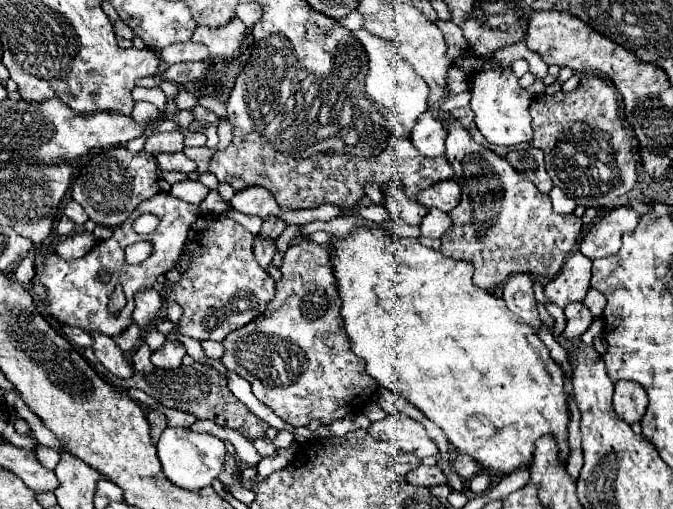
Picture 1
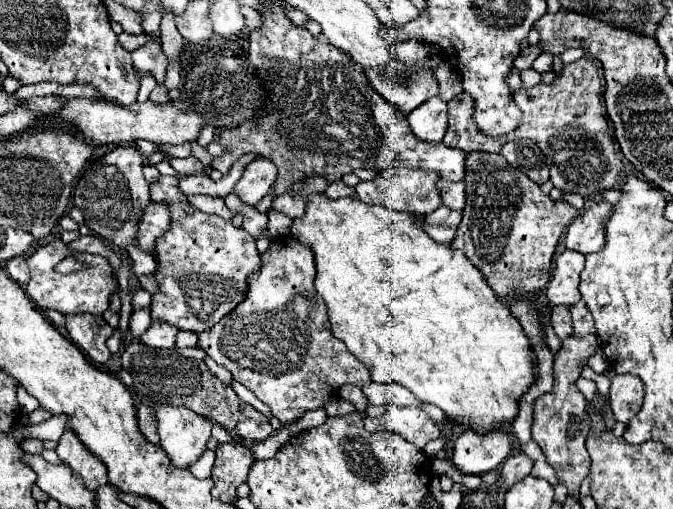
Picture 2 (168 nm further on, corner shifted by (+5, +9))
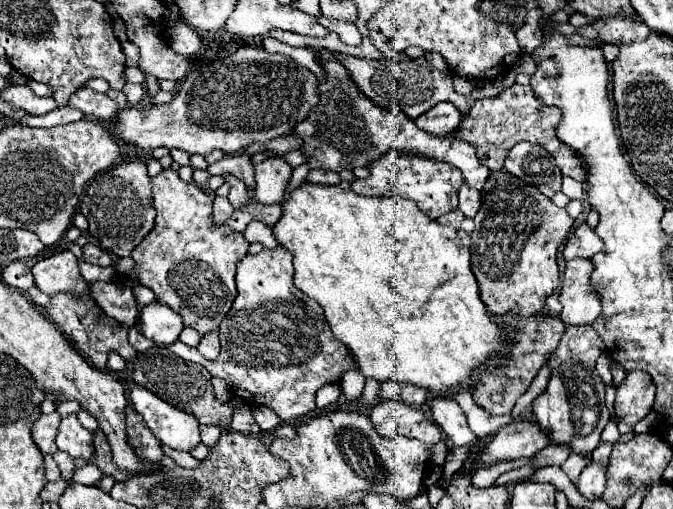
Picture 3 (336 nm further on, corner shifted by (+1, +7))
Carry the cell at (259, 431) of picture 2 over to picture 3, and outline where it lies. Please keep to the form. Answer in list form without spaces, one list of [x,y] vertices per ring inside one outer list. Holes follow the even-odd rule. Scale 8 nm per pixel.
[[[240,407],[240,409],[236,409],[230,427],[232,427],[234,431],[246,433],[246,435],[258,435],[258,433],[260,433],[260,427],[256,425],[256,421],[254,421],[254,417],[252,417],[250,407]]]

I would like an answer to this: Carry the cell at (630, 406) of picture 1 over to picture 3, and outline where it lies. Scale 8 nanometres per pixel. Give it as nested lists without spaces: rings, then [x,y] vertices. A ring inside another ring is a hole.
[[[630,371],[622,381],[622,385],[618,385],[616,389],[614,409],[616,409],[618,421],[632,427],[640,419],[644,419],[652,411],[654,393],[656,389],[648,373]]]

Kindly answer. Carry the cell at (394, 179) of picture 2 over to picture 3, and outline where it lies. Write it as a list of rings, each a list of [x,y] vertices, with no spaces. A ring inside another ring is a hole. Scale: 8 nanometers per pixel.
[[[390,151],[386,157],[374,161],[370,167],[370,177],[356,179],[352,183],[352,191],[358,195],[374,197],[374,195],[400,195],[406,199],[412,199],[418,203],[422,213],[426,213],[432,219],[438,219],[440,215],[452,211],[458,207],[458,189],[464,183],[462,173],[446,163],[436,163],[424,157],[412,157],[402,151]]]

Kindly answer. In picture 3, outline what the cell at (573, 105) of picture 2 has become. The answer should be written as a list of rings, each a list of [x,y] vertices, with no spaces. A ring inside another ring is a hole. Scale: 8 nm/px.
[[[514,83],[512,87],[508,87],[496,97],[474,101],[468,113],[462,113],[462,121],[458,129],[454,131],[454,137],[460,141],[472,143],[476,147],[478,161],[492,171],[498,171],[504,165],[504,159],[514,143],[518,141],[538,143],[556,159],[562,175],[572,177],[580,183],[586,183],[588,173],[586,173],[582,157],[574,153],[574,149],[568,149],[568,145],[558,141],[556,137],[556,125],[560,123],[560,119],[562,119],[562,111],[558,107],[544,105],[544,101],[538,95],[534,95],[534,89],[530,85]]]

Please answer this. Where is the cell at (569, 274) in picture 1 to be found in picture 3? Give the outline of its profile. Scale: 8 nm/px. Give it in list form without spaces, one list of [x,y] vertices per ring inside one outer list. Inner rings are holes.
[[[570,259],[566,261],[564,281],[560,289],[562,315],[560,319],[566,325],[586,325],[592,323],[600,313],[598,295],[590,289],[590,259]]]

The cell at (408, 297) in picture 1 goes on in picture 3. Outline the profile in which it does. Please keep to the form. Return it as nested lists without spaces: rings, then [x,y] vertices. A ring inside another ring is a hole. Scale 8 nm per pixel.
[[[302,183],[290,195],[290,199],[282,201],[282,207],[284,207],[284,215],[274,225],[274,235],[276,235],[278,243],[282,247],[286,247],[288,251],[292,251],[292,255],[294,255],[296,285],[306,295],[310,295],[312,299],[316,299],[320,303],[334,337],[340,343],[344,343],[358,357],[358,365],[360,365],[360,371],[364,373],[364,377],[372,377],[376,381],[394,379],[400,383],[410,383],[410,385],[422,387],[422,389],[430,391],[432,395],[448,395],[450,391],[454,391],[454,387],[468,381],[478,367],[502,363],[502,359],[506,357],[504,349],[508,347],[508,341],[504,341],[508,337],[506,327],[500,325],[488,313],[484,301],[480,299],[480,287],[478,287],[478,281],[476,281],[472,267],[470,267],[470,251],[466,245],[460,243],[454,227],[440,225],[438,221],[426,217],[418,209],[418,205],[414,205],[414,201],[410,201],[410,199],[404,199],[404,197],[362,197],[362,195],[354,195],[352,189],[350,191],[340,189],[340,185],[326,187],[326,185]]]

